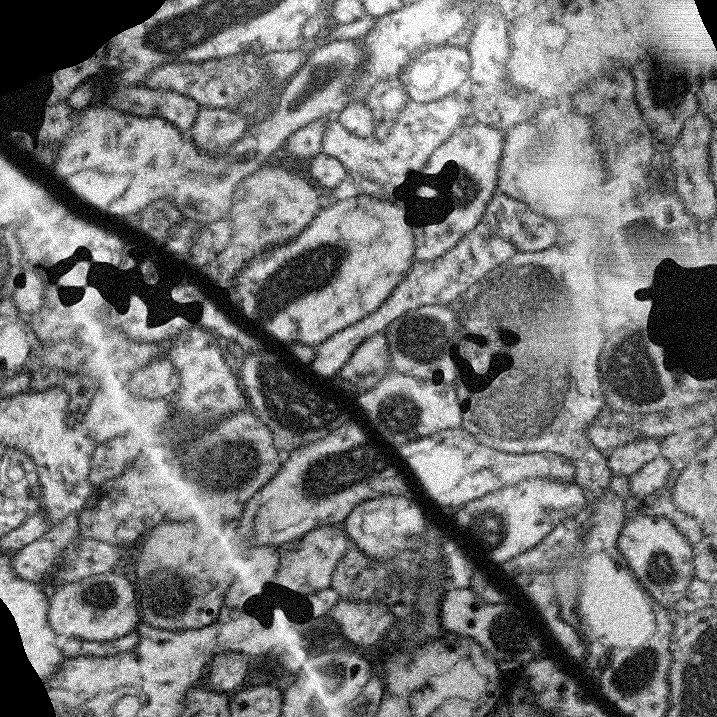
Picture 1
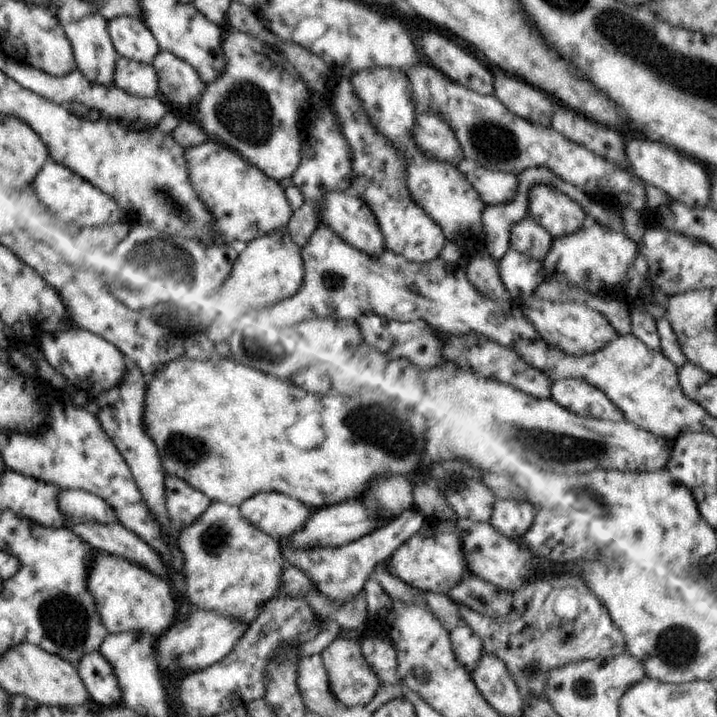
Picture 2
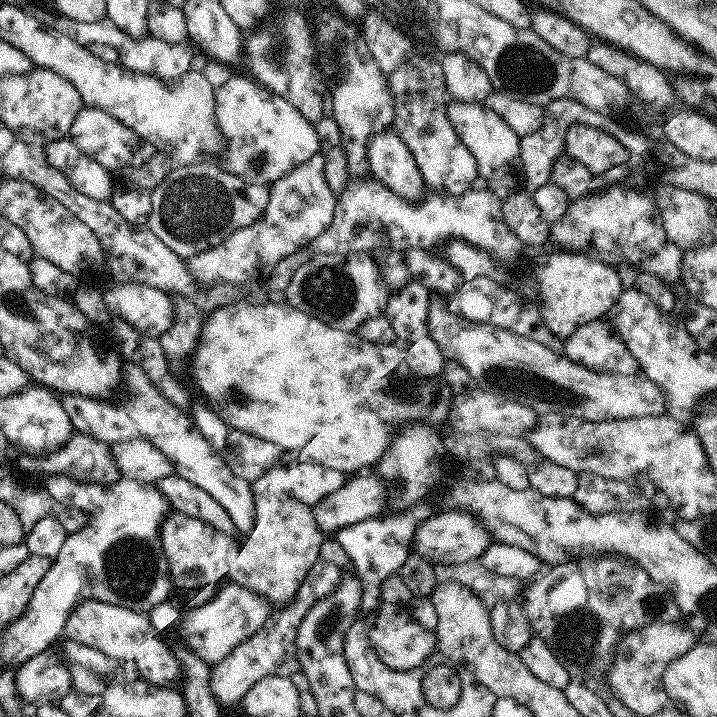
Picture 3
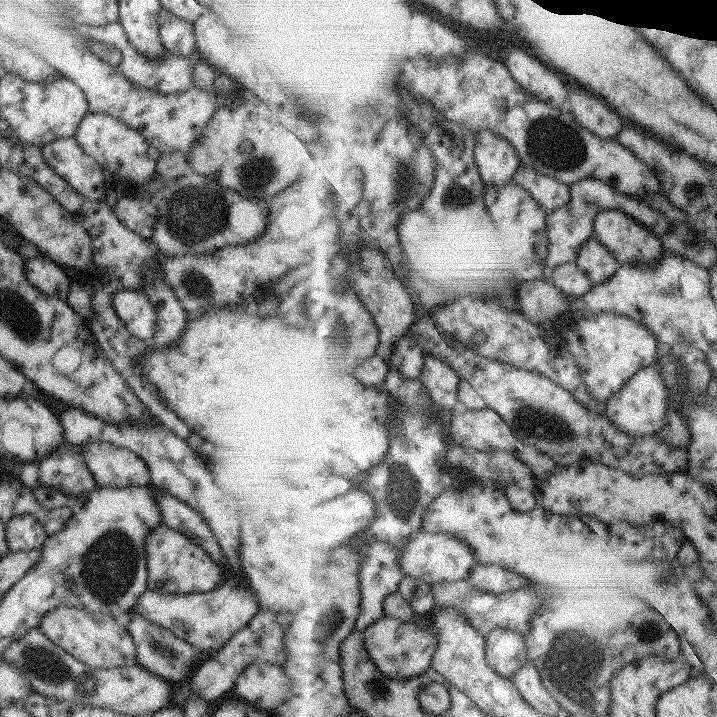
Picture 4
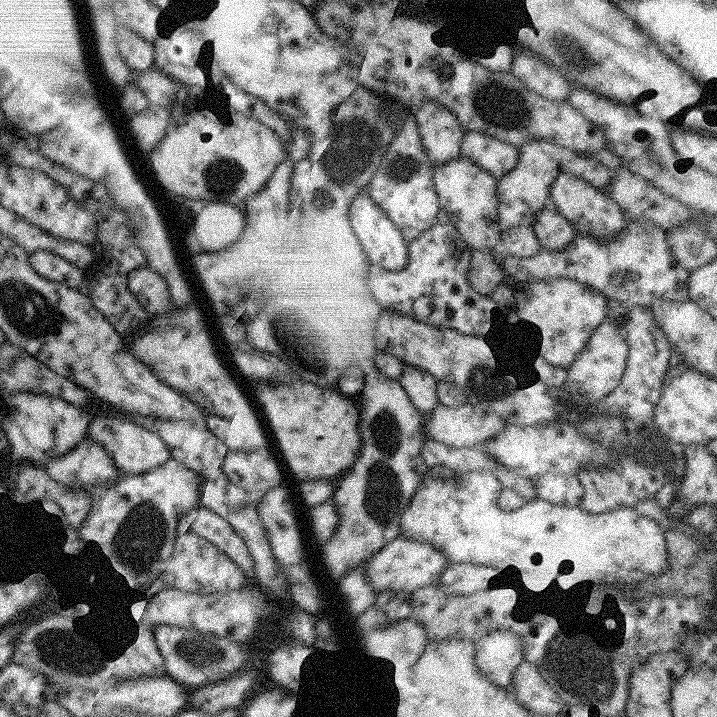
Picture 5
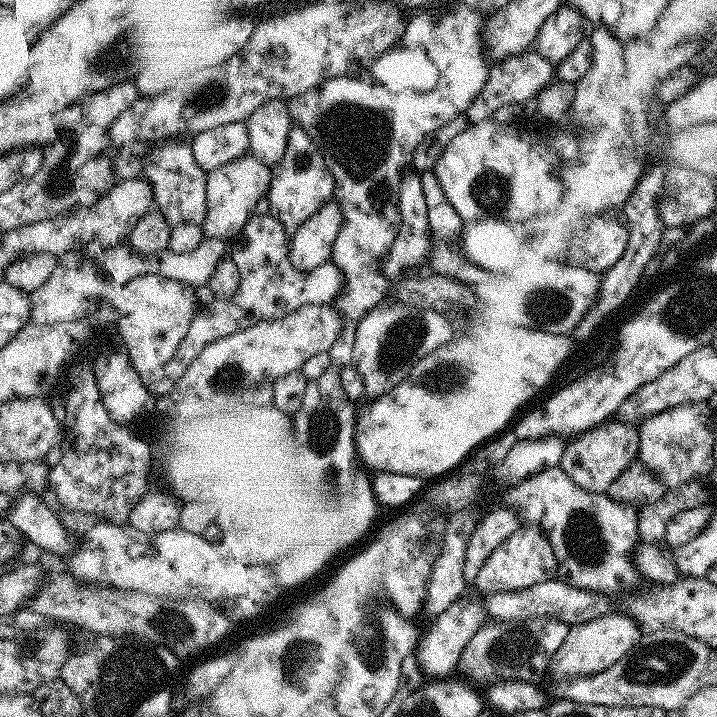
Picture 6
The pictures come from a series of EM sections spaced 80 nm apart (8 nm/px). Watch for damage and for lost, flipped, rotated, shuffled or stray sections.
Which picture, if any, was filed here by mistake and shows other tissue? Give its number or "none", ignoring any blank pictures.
1

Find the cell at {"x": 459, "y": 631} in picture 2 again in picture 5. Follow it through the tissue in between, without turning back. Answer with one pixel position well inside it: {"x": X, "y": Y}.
{"x": 497, "y": 653}

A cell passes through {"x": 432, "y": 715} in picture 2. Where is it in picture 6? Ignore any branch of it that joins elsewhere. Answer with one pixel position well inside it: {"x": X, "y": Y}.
{"x": 288, "y": 679}

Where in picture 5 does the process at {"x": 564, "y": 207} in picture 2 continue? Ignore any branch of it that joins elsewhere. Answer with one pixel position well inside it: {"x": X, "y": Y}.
{"x": 588, "y": 212}

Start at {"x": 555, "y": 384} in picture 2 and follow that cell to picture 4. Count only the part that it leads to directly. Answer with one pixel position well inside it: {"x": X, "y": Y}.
{"x": 638, "y": 409}

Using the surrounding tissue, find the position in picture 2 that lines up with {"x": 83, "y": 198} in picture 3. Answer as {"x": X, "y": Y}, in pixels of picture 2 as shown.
{"x": 26, "y": 242}

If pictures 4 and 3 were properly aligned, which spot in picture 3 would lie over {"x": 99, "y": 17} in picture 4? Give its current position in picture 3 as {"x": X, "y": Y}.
{"x": 87, "y": 16}

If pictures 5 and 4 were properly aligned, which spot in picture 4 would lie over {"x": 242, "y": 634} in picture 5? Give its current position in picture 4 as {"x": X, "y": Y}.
{"x": 213, "y": 639}

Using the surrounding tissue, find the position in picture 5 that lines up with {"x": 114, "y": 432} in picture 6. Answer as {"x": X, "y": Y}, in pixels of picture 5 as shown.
{"x": 603, "y": 410}

